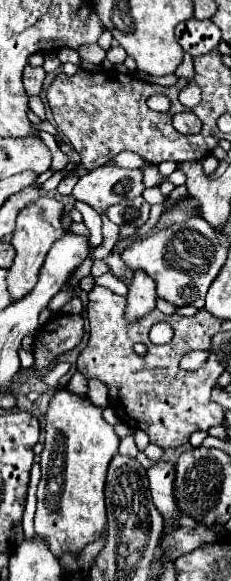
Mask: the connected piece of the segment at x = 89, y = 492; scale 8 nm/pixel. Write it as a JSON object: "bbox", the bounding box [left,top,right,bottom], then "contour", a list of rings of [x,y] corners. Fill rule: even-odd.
{"bbox":[35,389,119,557],"contour":[[[57,389],[51,395],[49,409],[45,413],[45,449],[41,453],[41,481],[37,487],[37,513],[35,513],[35,531],[41,531],[49,545],[53,547],[53,555],[61,557],[65,551],[81,551],[93,539],[105,531],[105,499],[101,495],[105,487],[105,467],[109,467],[109,459],[117,453],[119,437],[113,427],[103,419],[103,407],[97,407],[89,401],[89,397],[75,395],[67,389]]]}

